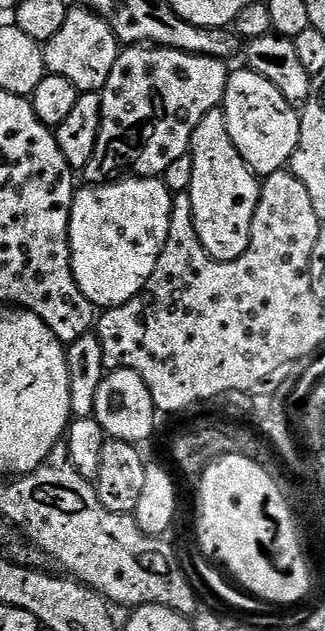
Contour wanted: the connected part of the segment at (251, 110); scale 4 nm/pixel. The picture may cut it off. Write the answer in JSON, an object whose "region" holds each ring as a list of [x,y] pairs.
{"region":[[[240,68],[236,74],[235,71],[228,73],[221,109],[225,124],[229,124],[229,136],[252,174],[266,176],[290,163],[299,143],[301,114],[265,76],[246,68]]]}

